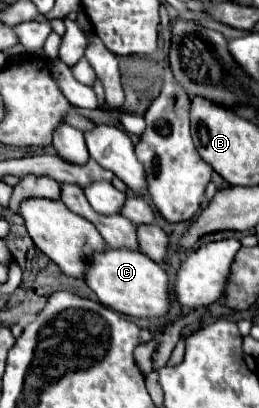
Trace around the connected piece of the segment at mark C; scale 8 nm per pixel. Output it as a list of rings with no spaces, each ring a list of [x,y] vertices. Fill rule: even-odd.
[[[106,248],[104,252],[96,252],[86,264],[84,280],[88,288],[98,296],[98,300],[122,314],[134,318],[150,318],[164,316],[170,306],[168,294],[168,276],[160,268],[160,264],[152,262],[146,254],[128,248]]]

